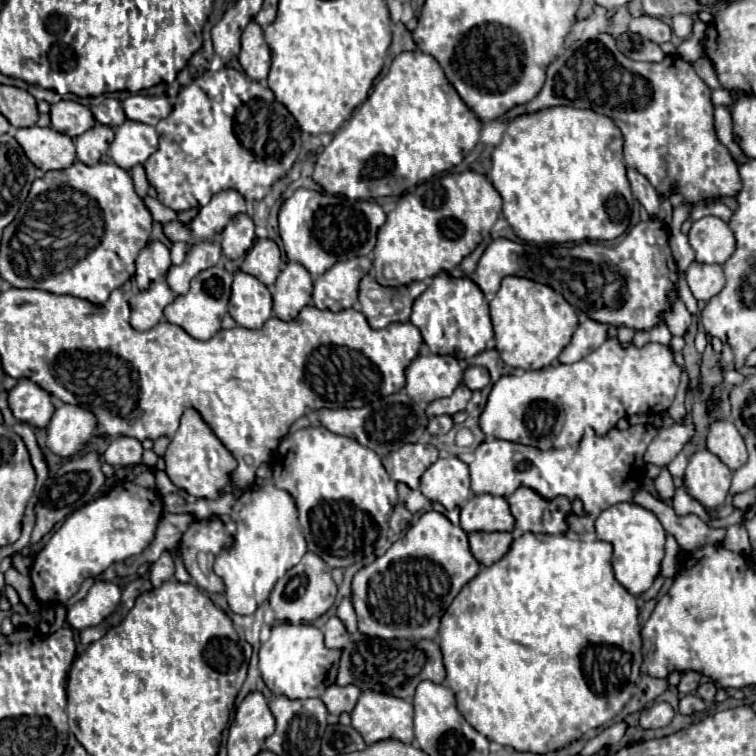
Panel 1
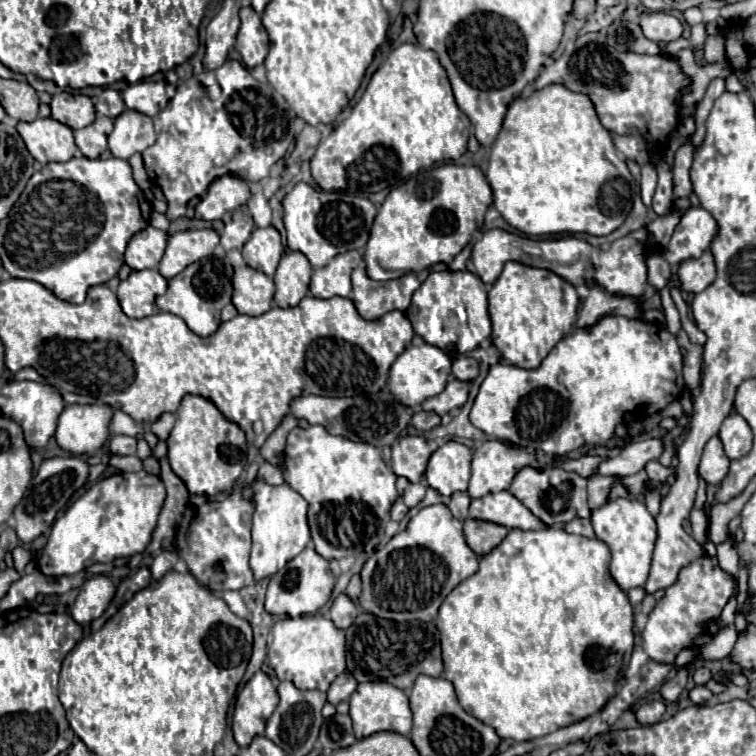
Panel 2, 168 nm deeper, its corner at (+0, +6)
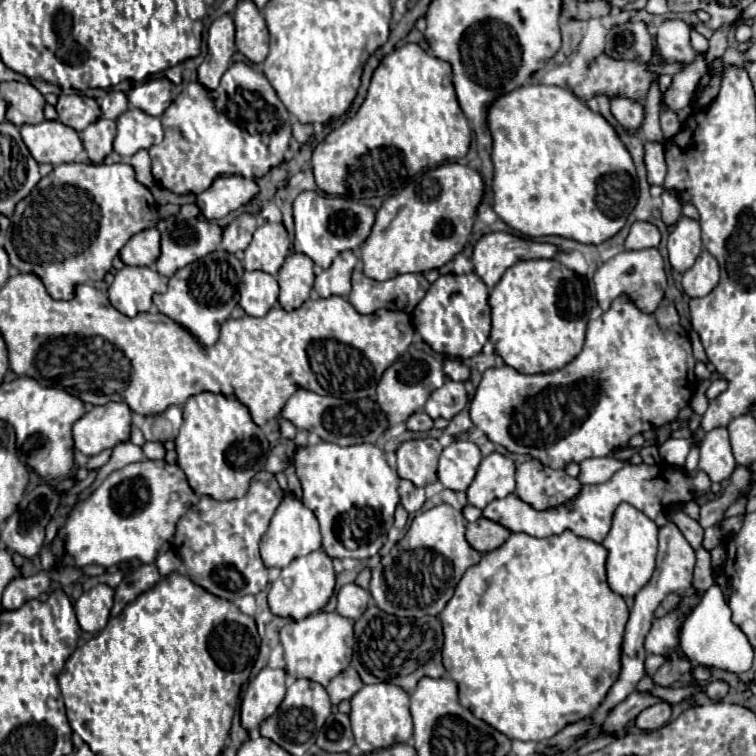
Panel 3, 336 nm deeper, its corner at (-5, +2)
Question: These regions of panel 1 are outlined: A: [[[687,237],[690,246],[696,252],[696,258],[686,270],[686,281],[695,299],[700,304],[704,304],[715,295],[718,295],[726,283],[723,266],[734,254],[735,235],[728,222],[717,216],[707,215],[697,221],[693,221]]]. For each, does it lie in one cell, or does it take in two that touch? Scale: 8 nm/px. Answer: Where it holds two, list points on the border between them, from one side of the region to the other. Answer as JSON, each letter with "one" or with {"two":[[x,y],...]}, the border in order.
{"A":{"two":[[694,260],[716,263],[722,266]]}}

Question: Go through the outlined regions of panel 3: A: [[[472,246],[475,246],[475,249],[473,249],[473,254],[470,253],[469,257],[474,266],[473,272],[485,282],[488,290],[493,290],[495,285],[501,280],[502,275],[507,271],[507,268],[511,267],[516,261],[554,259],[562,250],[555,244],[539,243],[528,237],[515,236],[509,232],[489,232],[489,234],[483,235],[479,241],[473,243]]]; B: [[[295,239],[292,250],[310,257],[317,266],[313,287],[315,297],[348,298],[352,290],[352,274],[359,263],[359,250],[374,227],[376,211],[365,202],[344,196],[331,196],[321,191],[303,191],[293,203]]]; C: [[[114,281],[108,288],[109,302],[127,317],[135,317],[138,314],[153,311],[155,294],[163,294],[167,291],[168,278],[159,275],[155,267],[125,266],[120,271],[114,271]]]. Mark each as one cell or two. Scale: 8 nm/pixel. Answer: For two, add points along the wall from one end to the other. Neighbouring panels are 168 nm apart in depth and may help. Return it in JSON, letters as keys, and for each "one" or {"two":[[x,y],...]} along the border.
{"A":"one","B":{"two":[[358,253],[353,250],[343,250],[329,266],[317,269]]},"C":"one"}

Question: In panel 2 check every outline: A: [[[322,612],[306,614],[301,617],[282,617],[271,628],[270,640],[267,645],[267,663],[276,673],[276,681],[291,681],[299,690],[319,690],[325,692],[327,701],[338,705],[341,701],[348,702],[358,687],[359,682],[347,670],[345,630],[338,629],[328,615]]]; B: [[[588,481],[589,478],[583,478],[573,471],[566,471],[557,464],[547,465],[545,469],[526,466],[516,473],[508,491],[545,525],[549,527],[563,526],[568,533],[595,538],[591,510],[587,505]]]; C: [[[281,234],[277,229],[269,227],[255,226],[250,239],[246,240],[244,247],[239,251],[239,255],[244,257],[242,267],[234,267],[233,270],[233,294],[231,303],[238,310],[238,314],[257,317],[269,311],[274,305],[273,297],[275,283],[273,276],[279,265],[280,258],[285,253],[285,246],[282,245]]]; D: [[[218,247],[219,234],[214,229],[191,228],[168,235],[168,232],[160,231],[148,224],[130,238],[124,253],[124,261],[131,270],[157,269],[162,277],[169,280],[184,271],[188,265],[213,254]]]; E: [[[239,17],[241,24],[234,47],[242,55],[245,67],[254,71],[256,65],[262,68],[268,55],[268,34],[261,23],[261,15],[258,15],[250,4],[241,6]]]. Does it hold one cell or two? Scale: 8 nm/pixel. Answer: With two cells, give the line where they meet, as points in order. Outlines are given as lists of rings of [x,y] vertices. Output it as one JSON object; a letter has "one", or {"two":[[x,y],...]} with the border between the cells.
{"A":{"two":[[346,670],[329,685],[326,692]]},"B":{"two":[[590,516],[577,516],[563,525]]},"C":{"two":[[242,263],[247,263],[254,269],[261,270],[272,278]]},"D":{"two":[[168,235],[163,252],[157,268]]},"E":"one"}

